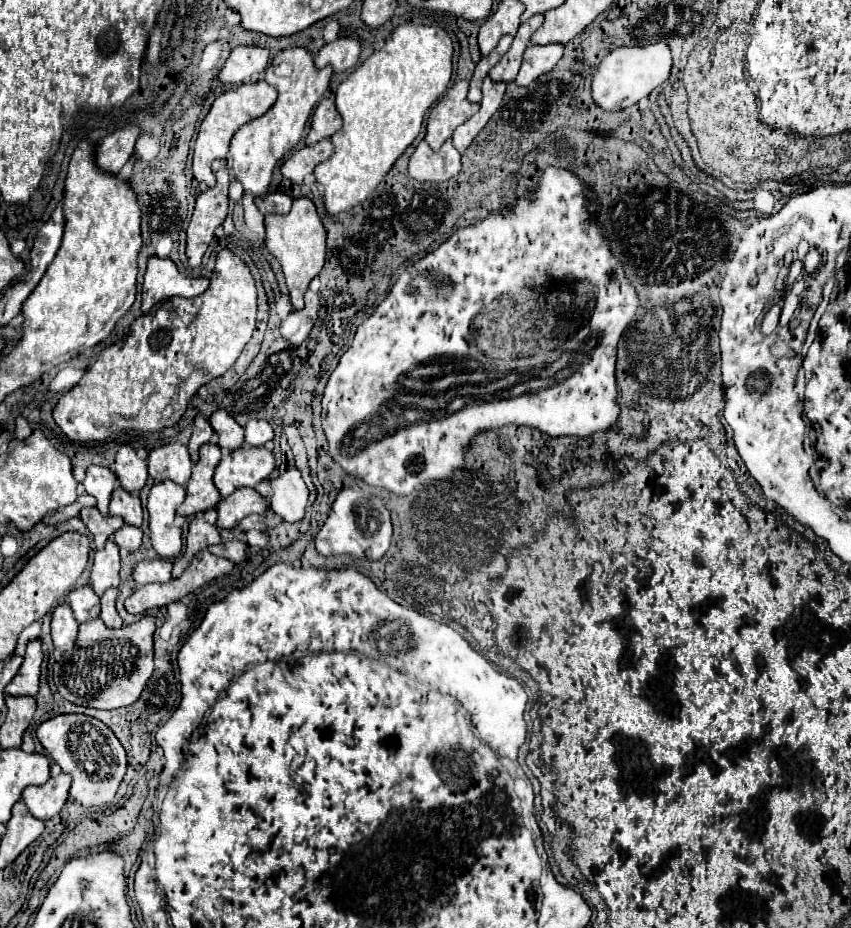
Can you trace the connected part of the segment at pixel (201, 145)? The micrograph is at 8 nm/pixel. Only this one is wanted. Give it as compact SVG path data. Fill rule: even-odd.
M258 81L258 83L242 83L240 87L222 93L214 103L210 113L206 115L206 119L202 121L200 129L198 129L198 139L194 145L194 177L198 183L204 183L206 187L214 187L216 177L212 175L212 161L214 159L226 159L228 155L228 147L230 147L230 139L234 137L234 133L244 125L250 123L250 119L258 119L258 115L264 115L272 105L276 103L276 89L270 87L266 81Z

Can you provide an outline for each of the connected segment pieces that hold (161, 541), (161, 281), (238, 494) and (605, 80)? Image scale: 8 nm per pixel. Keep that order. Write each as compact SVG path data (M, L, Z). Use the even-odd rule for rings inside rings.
M172 481L156 483L150 489L146 505L150 513L150 539L162 559L178 557L182 551L182 529L174 525L174 513L184 497L186 489Z
M150 257L148 259L148 271L144 275L144 291L142 291L142 311L148 313L152 305L166 297L198 297L208 287L206 277L190 279L184 277L178 267L170 259Z
M242 487L242 489L236 489L230 497L222 499L216 507L218 511L218 521L216 525L220 529L234 529L238 527L238 523L252 515L252 513L258 513L258 515L264 515L268 509L268 505L264 503L264 499L260 497L260 493L256 489L248 489L248 487Z
M654 43L644 47L620 47L602 59L594 71L592 97L606 111L620 111L636 105L640 99L648 97L656 87L660 87L672 69L672 55L666 43Z

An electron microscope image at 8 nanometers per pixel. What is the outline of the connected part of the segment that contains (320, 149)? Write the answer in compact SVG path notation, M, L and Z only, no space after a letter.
M324 139L312 147L304 145L300 149L296 149L282 165L282 175L286 179L290 179L292 183L302 183L302 179L306 175L310 175L314 171L314 167L326 159L330 159L334 151L334 145L330 139Z

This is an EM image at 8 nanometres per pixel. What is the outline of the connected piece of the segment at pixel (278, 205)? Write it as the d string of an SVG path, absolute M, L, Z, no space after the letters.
M270 193L270 195L262 197L262 199L254 199L256 207L258 207L264 215L268 215L268 213L286 215L286 213L290 211L290 207L292 207L292 201L294 201L294 199L292 199L290 195L284 195L284 193Z

